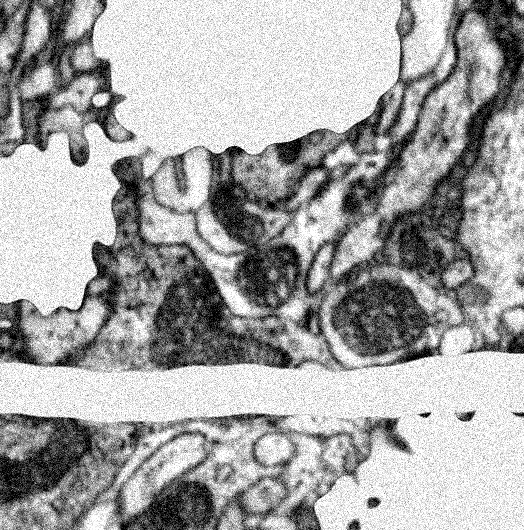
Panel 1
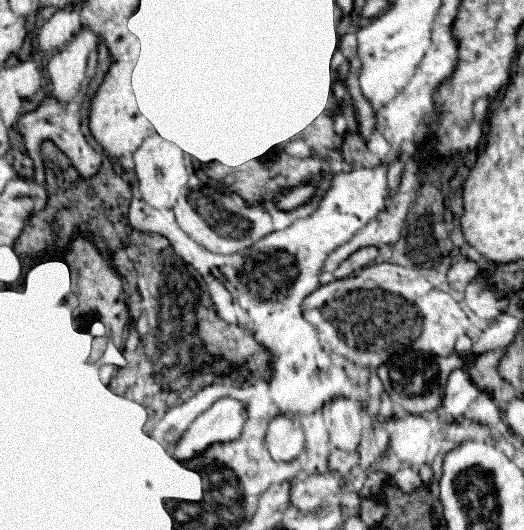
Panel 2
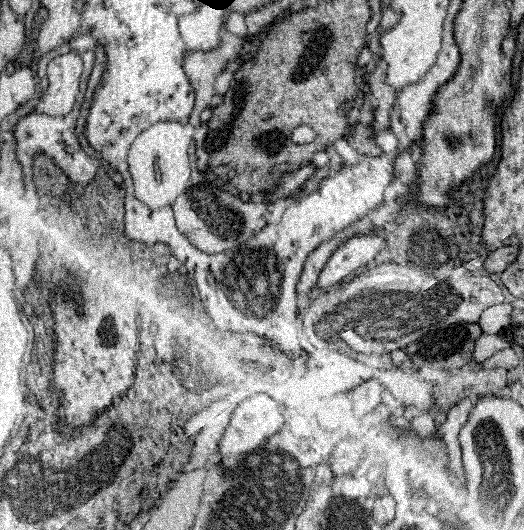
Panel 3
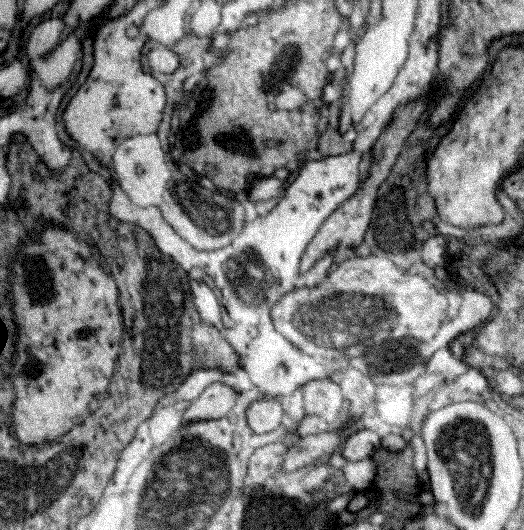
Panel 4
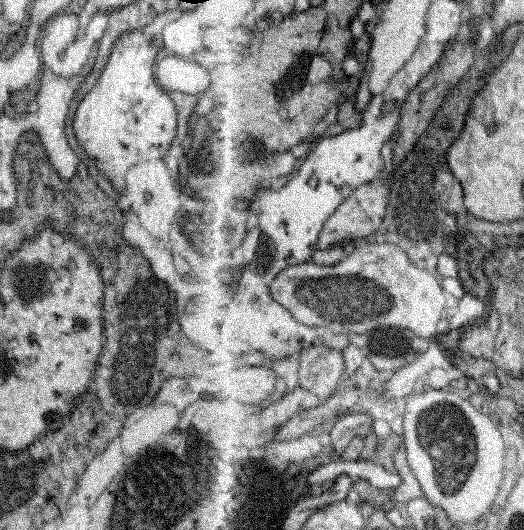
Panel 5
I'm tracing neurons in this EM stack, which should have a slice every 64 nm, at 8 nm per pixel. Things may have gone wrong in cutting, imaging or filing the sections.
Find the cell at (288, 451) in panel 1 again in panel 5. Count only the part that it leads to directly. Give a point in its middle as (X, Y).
(251, 386)

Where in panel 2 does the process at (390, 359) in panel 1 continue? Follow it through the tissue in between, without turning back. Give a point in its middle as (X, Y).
(391, 303)

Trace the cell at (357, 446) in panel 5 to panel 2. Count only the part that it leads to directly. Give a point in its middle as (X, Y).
(372, 511)

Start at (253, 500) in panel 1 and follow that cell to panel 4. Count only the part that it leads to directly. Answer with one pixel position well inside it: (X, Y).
(309, 449)

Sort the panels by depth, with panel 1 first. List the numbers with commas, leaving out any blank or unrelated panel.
1, 3, 2, 4, 5

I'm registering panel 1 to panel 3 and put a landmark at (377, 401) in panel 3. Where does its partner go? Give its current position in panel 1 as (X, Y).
(346, 452)

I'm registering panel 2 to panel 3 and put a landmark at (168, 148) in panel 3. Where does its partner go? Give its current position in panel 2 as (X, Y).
(168, 149)

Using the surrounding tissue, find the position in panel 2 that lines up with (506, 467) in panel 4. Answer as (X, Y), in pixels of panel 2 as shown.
(516, 503)

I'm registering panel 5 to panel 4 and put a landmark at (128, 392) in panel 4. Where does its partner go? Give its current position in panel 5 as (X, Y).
(102, 402)

